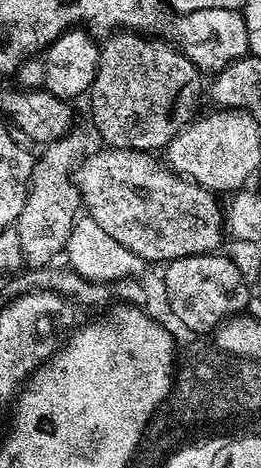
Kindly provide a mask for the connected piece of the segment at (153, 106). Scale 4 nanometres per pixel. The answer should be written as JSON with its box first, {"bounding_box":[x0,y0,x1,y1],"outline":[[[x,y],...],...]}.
{"bounding_box":[88,29,197,152],"outline":[[[125,29],[111,34],[101,44],[98,68],[88,92],[97,138],[103,139],[106,142],[103,144],[110,149],[161,152],[174,136],[170,111],[178,103],[178,91],[190,83],[190,75],[197,70],[190,58],[161,37]]]}

